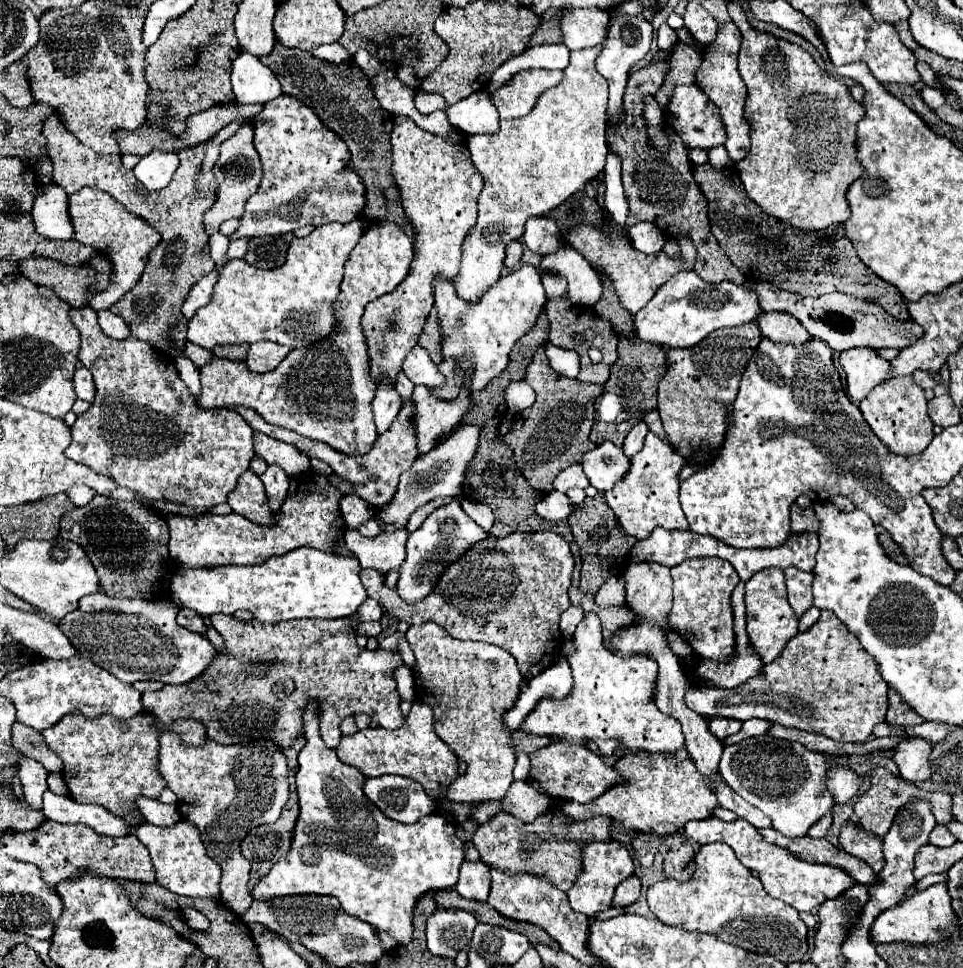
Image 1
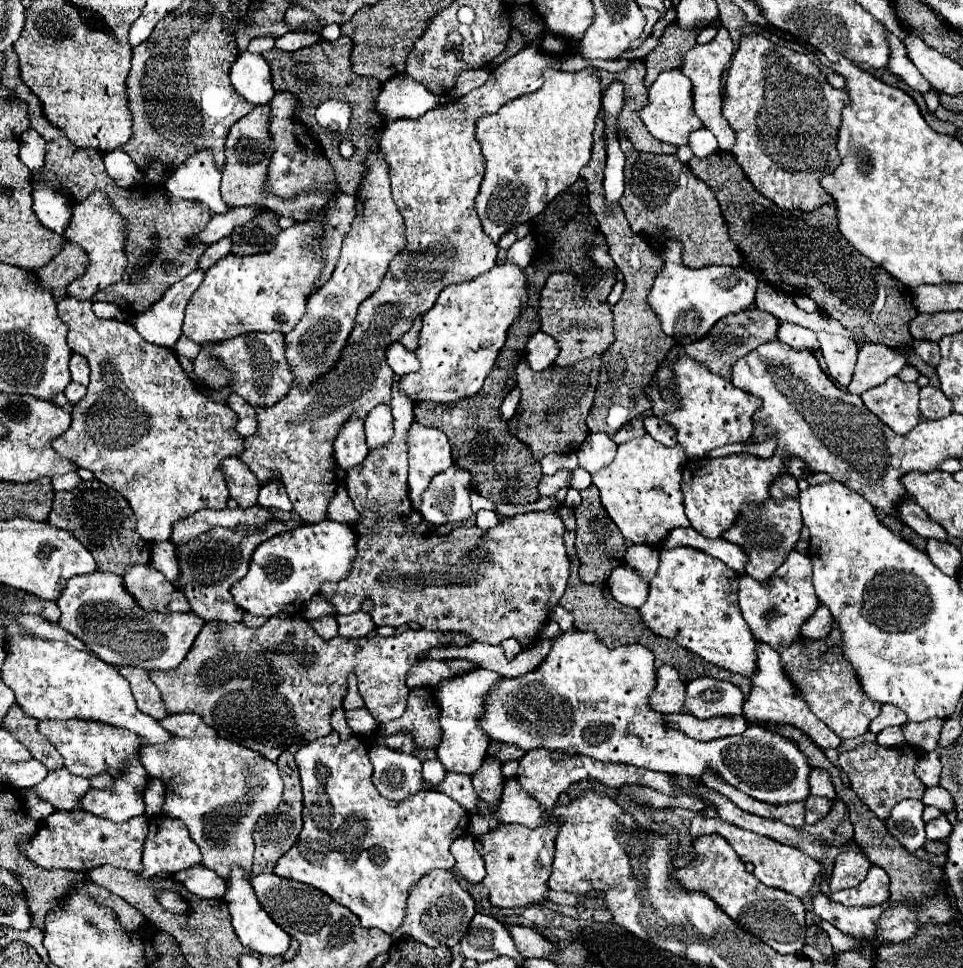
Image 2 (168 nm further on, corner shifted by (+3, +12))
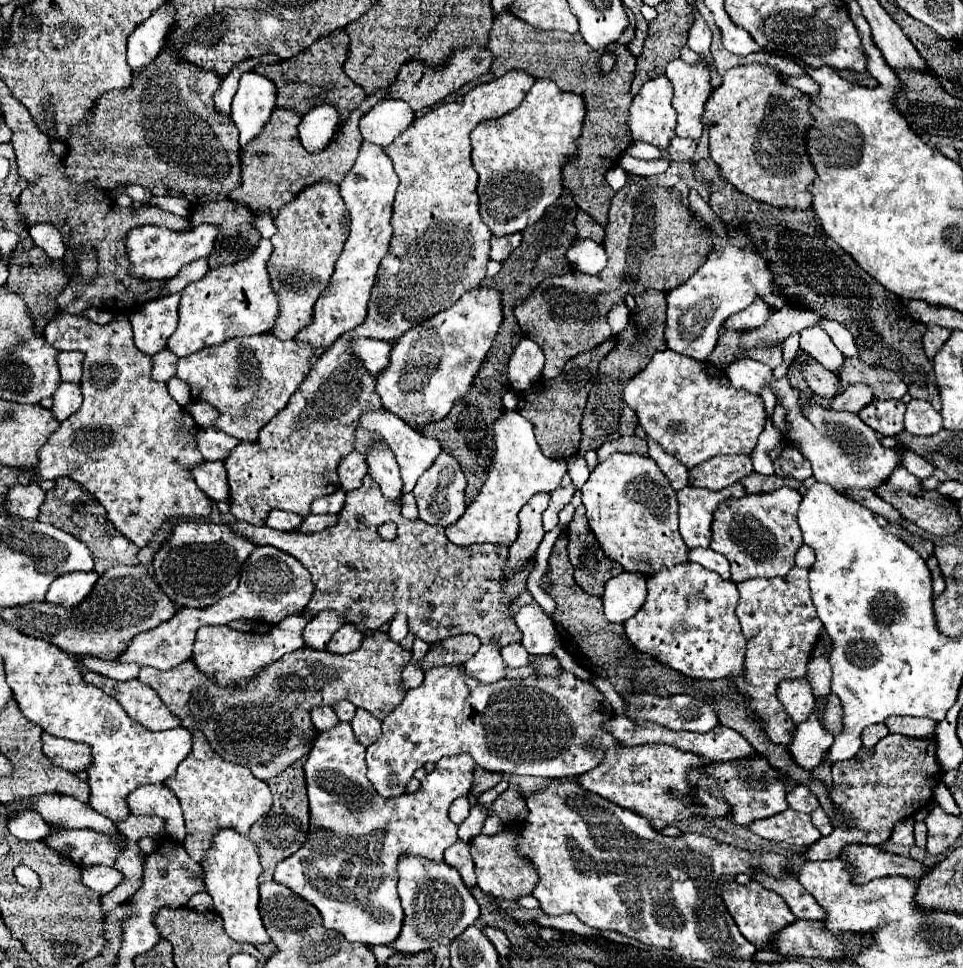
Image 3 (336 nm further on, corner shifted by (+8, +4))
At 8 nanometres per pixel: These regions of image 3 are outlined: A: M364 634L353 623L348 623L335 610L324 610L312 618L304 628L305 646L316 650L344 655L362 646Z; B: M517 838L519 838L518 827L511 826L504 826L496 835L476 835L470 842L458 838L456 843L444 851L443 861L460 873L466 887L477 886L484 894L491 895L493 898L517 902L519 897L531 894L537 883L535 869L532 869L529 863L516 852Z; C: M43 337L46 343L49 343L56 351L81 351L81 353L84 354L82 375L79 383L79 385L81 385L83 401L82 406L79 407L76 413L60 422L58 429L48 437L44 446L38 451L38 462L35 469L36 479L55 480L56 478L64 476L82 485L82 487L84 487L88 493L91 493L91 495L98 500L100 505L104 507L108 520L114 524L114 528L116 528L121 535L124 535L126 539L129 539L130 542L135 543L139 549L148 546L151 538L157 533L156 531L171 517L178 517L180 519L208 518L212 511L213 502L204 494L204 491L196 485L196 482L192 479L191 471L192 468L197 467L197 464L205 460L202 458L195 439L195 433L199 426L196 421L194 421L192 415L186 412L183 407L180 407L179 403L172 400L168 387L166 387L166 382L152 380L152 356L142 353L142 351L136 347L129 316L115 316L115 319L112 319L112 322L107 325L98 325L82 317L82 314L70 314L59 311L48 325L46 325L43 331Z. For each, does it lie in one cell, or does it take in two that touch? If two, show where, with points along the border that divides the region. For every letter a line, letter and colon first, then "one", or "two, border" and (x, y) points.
A: two, border (346, 622), (329, 639), (326, 646), (327, 649)
B: two, border (469, 842), (470, 856), (474, 865), (477, 885)
C: one

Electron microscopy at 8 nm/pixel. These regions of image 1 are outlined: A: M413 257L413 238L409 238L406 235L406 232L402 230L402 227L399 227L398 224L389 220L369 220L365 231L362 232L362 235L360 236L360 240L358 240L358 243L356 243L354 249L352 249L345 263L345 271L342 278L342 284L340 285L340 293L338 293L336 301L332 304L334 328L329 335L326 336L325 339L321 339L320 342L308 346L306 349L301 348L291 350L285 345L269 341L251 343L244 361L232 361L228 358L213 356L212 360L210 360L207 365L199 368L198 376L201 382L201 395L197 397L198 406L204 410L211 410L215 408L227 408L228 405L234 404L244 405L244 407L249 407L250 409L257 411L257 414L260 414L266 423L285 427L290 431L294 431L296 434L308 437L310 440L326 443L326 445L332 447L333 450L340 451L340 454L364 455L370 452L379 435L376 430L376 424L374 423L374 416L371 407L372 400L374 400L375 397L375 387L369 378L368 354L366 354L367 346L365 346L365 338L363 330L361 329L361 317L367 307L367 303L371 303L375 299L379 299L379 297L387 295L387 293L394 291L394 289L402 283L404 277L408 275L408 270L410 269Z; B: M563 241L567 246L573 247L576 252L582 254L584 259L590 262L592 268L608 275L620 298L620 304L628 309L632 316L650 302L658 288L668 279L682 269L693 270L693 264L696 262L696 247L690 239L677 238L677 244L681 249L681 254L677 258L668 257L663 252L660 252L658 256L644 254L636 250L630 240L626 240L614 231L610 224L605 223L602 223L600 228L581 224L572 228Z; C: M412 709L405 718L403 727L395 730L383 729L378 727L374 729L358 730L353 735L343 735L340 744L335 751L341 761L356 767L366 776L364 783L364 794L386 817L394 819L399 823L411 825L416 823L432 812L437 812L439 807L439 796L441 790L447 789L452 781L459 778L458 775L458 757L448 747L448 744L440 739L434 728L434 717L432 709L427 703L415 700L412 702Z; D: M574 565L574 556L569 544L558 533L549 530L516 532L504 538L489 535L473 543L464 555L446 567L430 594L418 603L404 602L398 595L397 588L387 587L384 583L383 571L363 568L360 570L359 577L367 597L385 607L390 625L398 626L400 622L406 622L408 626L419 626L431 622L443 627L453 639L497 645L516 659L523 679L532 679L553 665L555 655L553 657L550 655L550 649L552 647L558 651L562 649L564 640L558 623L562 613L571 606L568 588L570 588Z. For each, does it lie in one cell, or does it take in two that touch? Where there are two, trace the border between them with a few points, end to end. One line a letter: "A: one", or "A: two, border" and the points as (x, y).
A: two, border (291, 350), (273, 369), (261, 373), (250, 371), (244, 365), (244, 361)
B: one
C: two, border (366, 778), (386, 773), (411, 777), (437, 801)
D: one

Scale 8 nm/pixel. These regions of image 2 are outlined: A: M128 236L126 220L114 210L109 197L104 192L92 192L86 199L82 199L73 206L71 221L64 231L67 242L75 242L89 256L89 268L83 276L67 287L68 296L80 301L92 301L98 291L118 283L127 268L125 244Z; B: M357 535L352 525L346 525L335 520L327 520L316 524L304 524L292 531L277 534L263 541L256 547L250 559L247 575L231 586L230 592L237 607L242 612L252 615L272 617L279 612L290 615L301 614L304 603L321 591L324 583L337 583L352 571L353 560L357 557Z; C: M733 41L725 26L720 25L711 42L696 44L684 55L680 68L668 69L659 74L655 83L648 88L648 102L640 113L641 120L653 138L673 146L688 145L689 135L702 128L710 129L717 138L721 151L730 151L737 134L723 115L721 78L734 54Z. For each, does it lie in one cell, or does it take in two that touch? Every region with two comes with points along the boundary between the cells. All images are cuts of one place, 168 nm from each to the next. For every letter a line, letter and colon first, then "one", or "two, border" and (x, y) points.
A: one
B: one
C: two, border (680, 68), (692, 84), (693, 113), (702, 122), (704, 127)

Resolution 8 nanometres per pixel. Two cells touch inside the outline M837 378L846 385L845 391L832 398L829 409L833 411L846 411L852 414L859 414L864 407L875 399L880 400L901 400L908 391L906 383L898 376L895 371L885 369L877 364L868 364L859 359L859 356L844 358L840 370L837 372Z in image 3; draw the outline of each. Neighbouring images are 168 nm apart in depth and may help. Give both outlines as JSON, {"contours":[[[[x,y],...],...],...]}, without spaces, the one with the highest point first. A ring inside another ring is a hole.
{"contours":[[[[859,356],[844,358],[837,378],[846,386],[863,383],[871,387],[873,398],[880,400],[901,400],[908,391],[908,386],[895,371],[865,363]]],[[[863,383],[846,386],[845,391],[832,398],[829,409],[859,414],[873,400],[872,388]]]]}

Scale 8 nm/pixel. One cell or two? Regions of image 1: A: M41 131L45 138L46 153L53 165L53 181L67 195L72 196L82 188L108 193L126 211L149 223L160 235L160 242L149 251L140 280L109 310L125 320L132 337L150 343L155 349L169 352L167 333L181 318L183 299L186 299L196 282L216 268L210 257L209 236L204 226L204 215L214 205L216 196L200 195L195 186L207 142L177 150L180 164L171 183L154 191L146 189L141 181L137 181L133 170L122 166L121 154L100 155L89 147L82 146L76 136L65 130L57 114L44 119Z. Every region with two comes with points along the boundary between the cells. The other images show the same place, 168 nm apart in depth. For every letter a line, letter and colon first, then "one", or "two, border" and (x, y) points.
A: one

